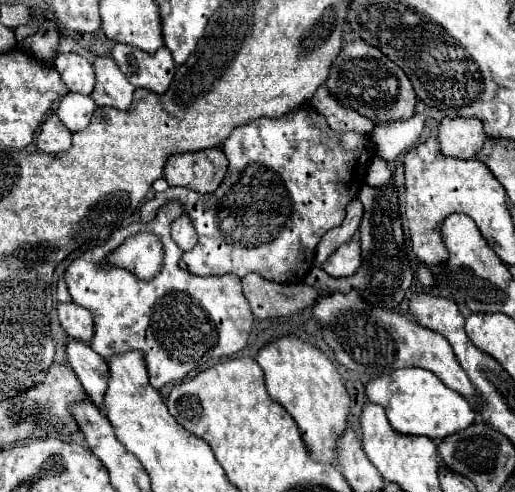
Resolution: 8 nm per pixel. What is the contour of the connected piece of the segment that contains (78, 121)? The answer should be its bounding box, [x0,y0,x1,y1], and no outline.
[57,93,95,131]

